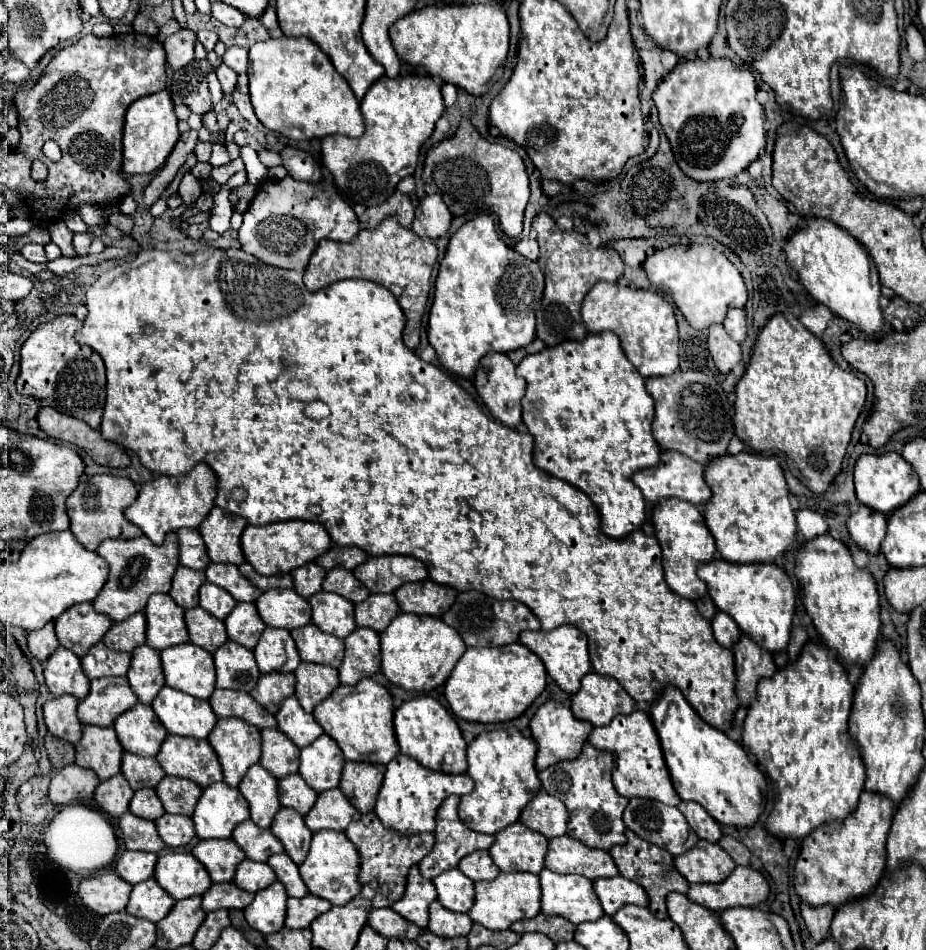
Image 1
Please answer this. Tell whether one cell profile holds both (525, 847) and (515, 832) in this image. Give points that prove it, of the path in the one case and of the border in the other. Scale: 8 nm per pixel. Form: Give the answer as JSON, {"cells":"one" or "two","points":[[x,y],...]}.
{"cells":"one","points":[[510,847]]}

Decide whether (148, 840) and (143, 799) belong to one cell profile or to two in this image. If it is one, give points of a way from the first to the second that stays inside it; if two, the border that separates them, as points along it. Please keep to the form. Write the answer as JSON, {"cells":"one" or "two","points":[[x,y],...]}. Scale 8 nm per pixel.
{"cells":"two","points":[[129,810],[135,816],[142,817],[142,819],[149,819],[150,821],[155,822]]}

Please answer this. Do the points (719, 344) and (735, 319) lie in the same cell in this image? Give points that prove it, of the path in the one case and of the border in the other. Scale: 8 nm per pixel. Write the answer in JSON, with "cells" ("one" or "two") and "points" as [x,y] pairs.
{"cells":"two","points":[[723,324],[724,329],[726,329],[726,331],[730,334],[730,337],[732,337],[734,341],[737,341],[739,344],[743,345]]}

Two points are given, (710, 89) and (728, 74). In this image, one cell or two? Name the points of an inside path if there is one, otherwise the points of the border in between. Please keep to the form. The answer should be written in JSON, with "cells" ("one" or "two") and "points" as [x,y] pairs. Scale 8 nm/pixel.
{"cells":"one","points":[[717,78]]}

